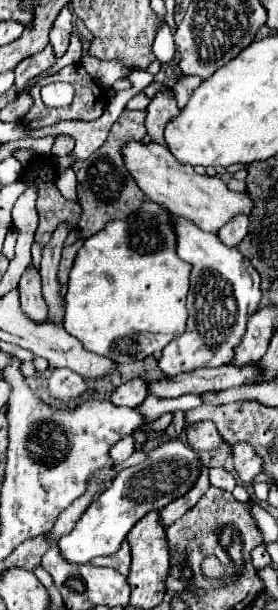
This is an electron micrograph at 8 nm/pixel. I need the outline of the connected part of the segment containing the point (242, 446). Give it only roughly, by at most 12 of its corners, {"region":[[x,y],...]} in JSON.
{"region":[[248,442],[234,444],[234,468],[244,484],[262,472]]}

